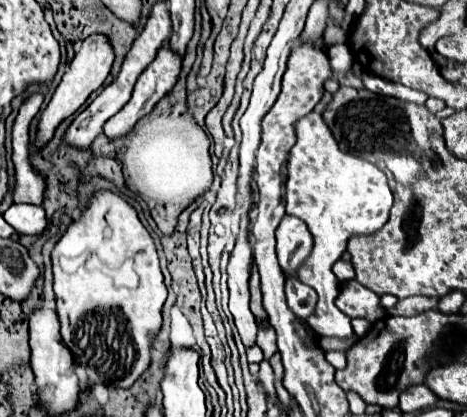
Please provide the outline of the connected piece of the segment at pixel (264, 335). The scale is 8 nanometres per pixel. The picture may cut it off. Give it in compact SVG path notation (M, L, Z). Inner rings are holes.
M269 327L269 329L259 329L259 335L257 335L257 345L261 347L263 351L263 357L265 359L271 359L275 353L277 353L277 345L275 345L275 331Z

